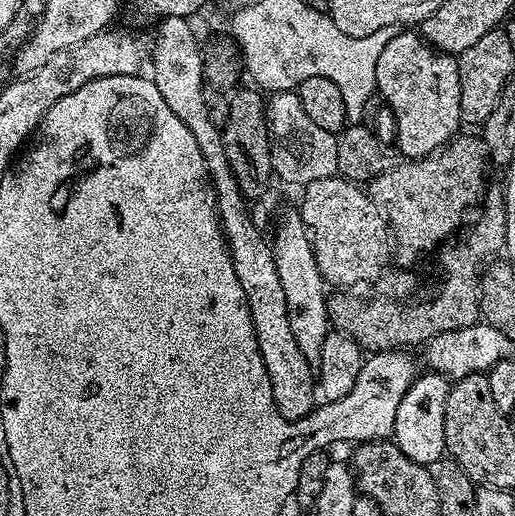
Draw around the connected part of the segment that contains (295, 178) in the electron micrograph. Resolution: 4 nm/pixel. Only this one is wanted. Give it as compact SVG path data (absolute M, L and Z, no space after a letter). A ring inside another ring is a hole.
M278 91L266 102L266 122L270 128L270 154L273 176L290 185L304 187L316 179L328 179L338 173L336 163L337 136L308 119L297 92Z

